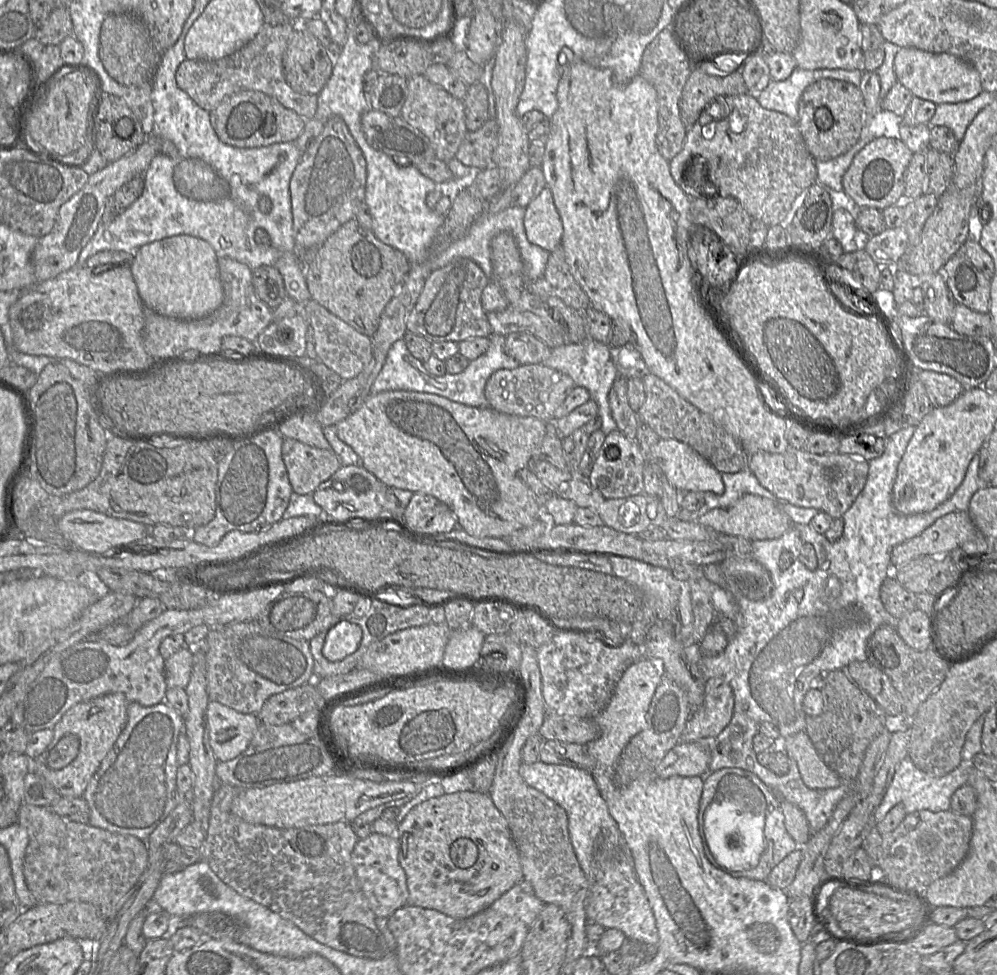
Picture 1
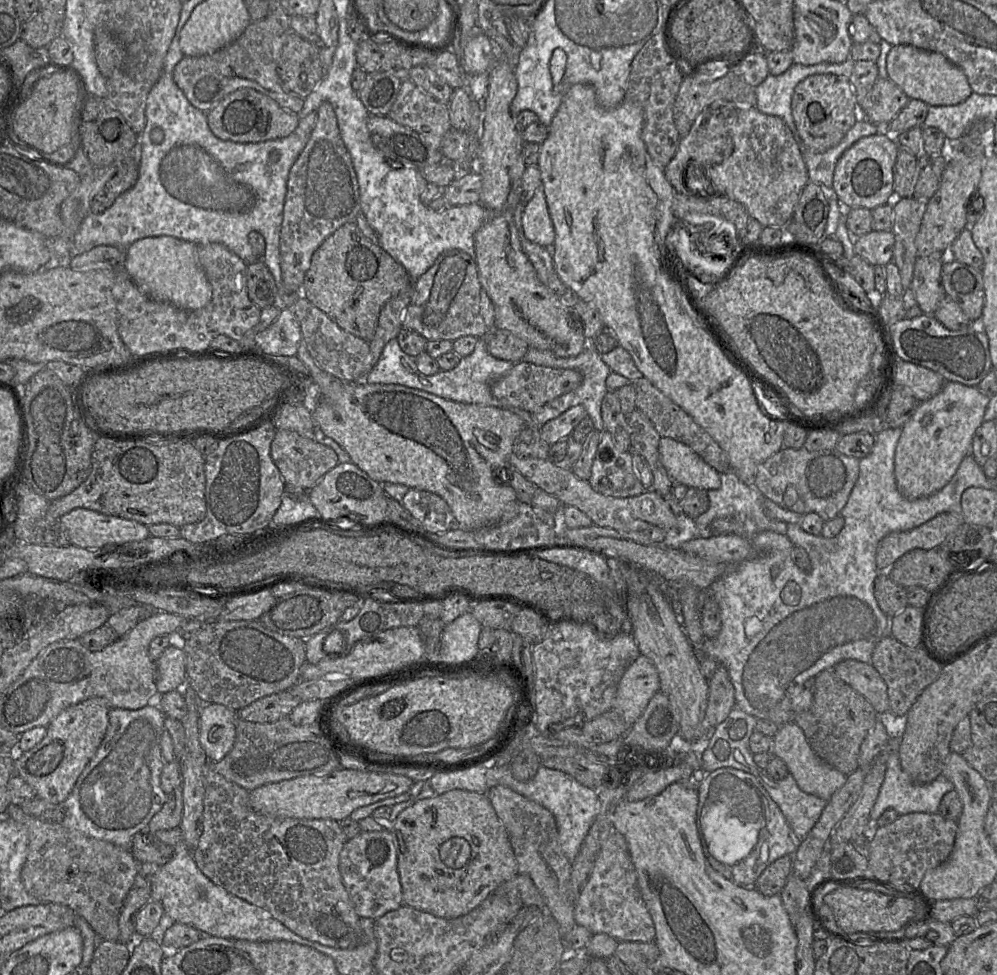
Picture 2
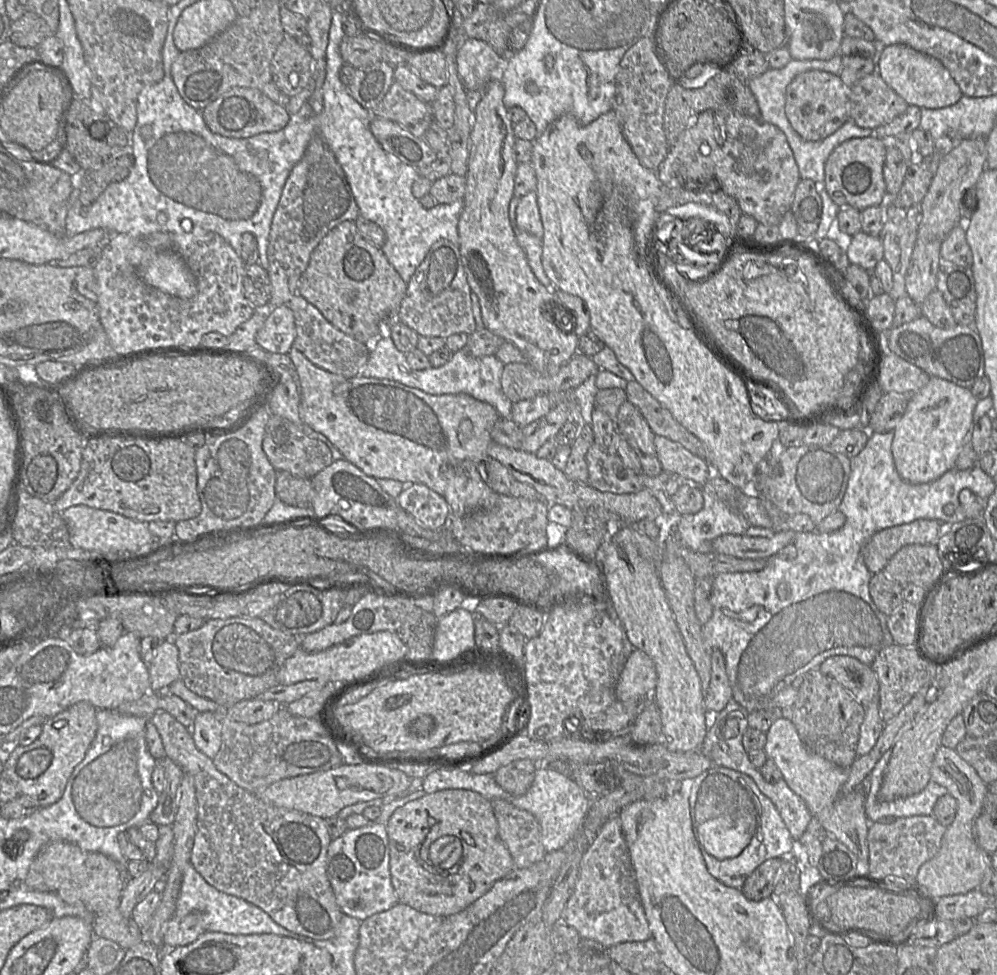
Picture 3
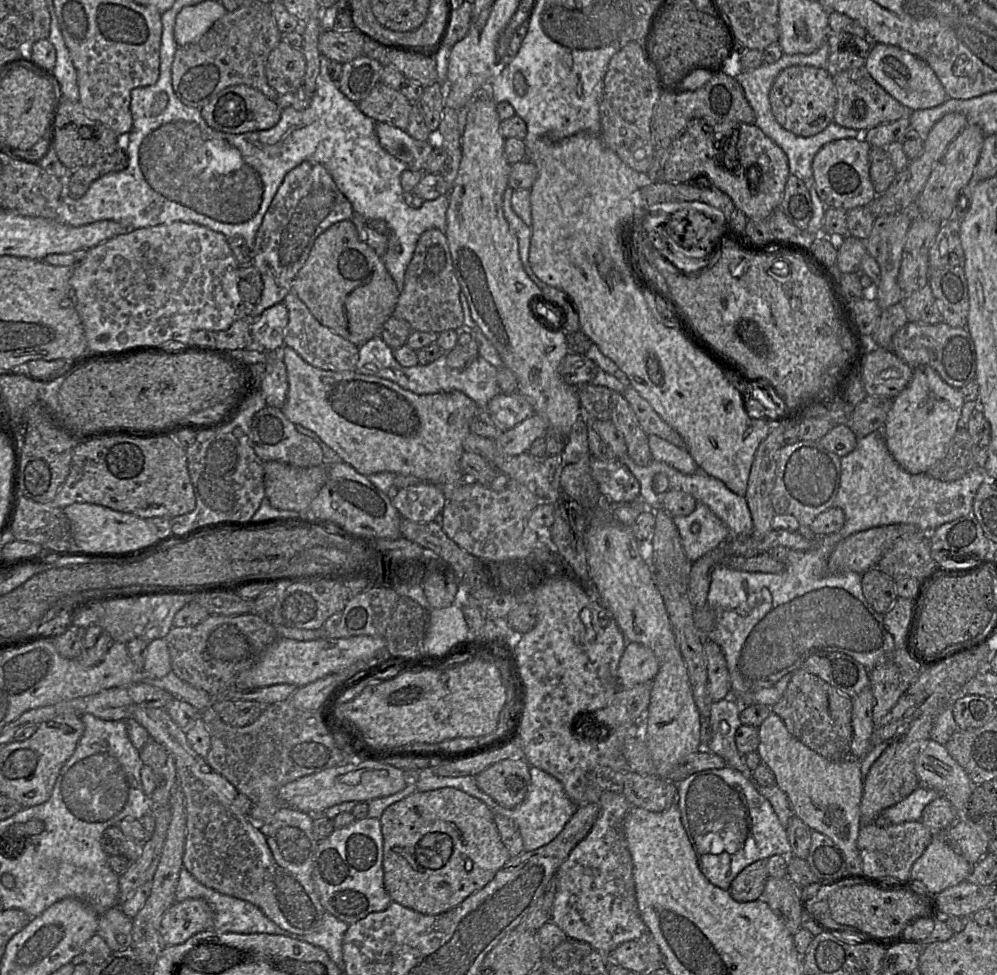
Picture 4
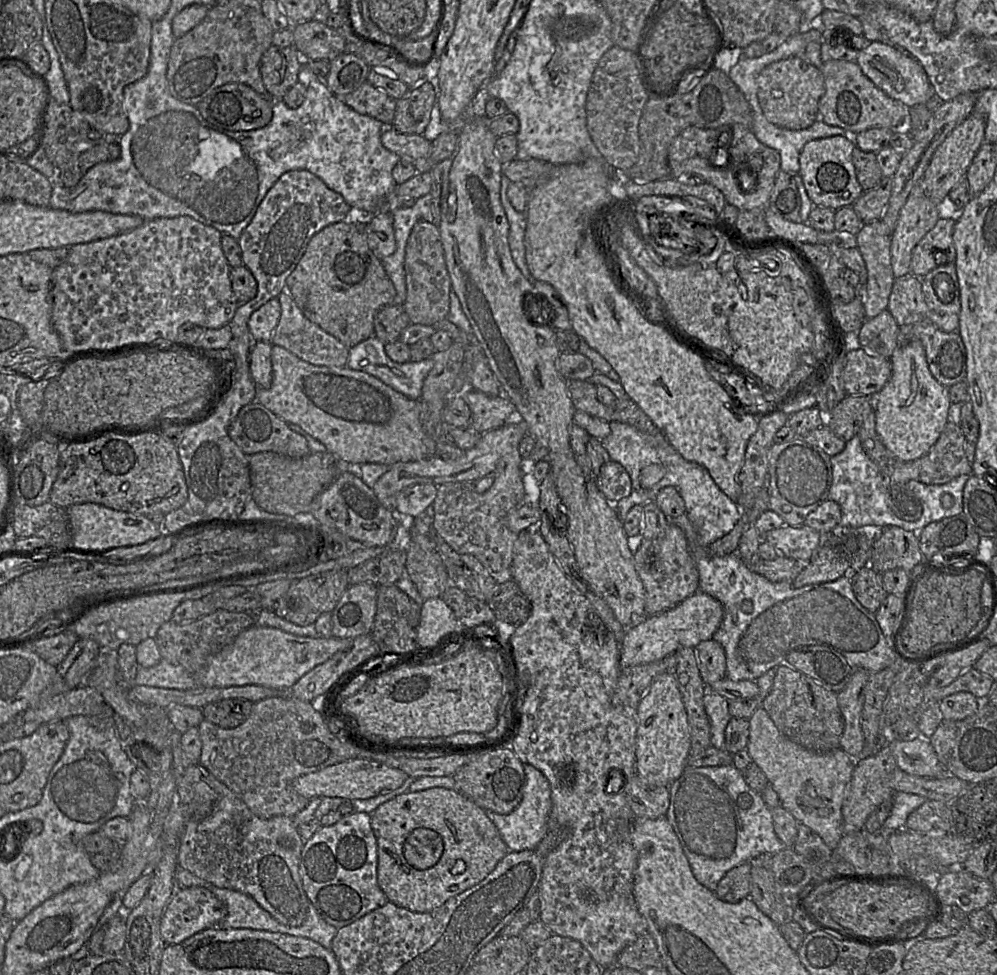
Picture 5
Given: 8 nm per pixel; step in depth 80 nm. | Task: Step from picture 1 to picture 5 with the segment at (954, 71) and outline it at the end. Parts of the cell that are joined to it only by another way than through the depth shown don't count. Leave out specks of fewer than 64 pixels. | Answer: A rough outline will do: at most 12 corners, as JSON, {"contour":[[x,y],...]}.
{"contour":[[870,42],[856,63],[876,87],[908,108],[935,90],[919,61]]}

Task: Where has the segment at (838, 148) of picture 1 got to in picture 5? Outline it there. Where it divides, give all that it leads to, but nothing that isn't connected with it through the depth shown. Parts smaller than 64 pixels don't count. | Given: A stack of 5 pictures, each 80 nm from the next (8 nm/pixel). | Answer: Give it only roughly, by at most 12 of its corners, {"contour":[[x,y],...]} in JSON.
{"contour":[[799,56],[757,77],[765,117],[802,130],[818,119],[821,70]]}

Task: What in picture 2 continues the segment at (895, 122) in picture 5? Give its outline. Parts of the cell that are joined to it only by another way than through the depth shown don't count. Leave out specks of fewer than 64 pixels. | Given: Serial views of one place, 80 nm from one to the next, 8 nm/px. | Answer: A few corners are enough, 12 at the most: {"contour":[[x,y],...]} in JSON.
{"contour":[[878,77],[857,110],[872,124],[890,123],[909,100]]}

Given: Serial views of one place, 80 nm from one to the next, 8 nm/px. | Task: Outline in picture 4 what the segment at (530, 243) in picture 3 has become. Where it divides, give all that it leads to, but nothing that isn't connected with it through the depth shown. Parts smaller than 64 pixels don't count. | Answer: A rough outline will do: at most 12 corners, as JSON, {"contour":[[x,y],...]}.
{"contour":[[507,187],[503,195],[503,212],[518,239],[519,255],[529,278],[539,287],[542,282],[529,263],[531,227],[515,213],[513,193]]}

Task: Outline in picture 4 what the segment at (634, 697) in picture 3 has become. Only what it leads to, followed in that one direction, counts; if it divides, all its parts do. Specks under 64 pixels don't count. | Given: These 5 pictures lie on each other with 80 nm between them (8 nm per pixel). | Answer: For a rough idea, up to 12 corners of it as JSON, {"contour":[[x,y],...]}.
{"contour":[[627,642],[618,666],[619,688],[653,682],[654,652]]}

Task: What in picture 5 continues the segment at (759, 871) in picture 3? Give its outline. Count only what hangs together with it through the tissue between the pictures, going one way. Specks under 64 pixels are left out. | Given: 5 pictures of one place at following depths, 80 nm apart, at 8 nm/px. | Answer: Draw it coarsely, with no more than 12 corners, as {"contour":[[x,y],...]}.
{"contour":[[752,867],[729,870],[714,891],[729,903],[748,898]]}

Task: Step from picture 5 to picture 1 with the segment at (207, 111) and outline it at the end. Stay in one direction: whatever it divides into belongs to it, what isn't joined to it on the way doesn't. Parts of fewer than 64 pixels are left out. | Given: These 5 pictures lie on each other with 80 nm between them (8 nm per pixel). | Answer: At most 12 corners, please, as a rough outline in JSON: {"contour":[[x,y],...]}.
{"contour":[[244,90],[210,112],[225,144],[294,142],[306,120]]}

